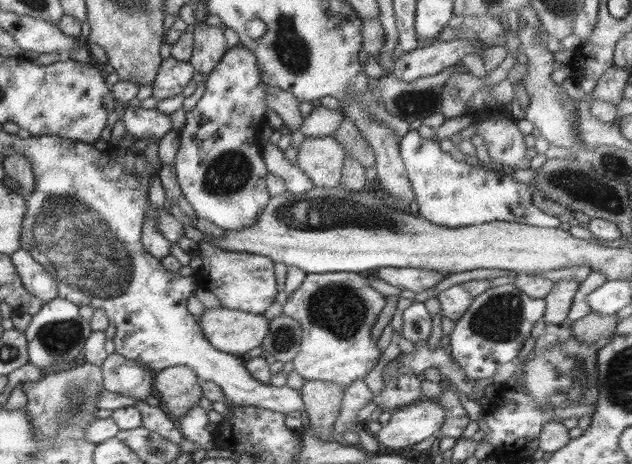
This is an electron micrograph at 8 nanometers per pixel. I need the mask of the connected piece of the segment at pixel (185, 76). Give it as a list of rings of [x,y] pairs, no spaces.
[[[167,57],[161,61],[151,83],[151,96],[158,100],[169,98],[182,92],[183,87],[193,76],[193,67],[189,61],[183,62]]]

